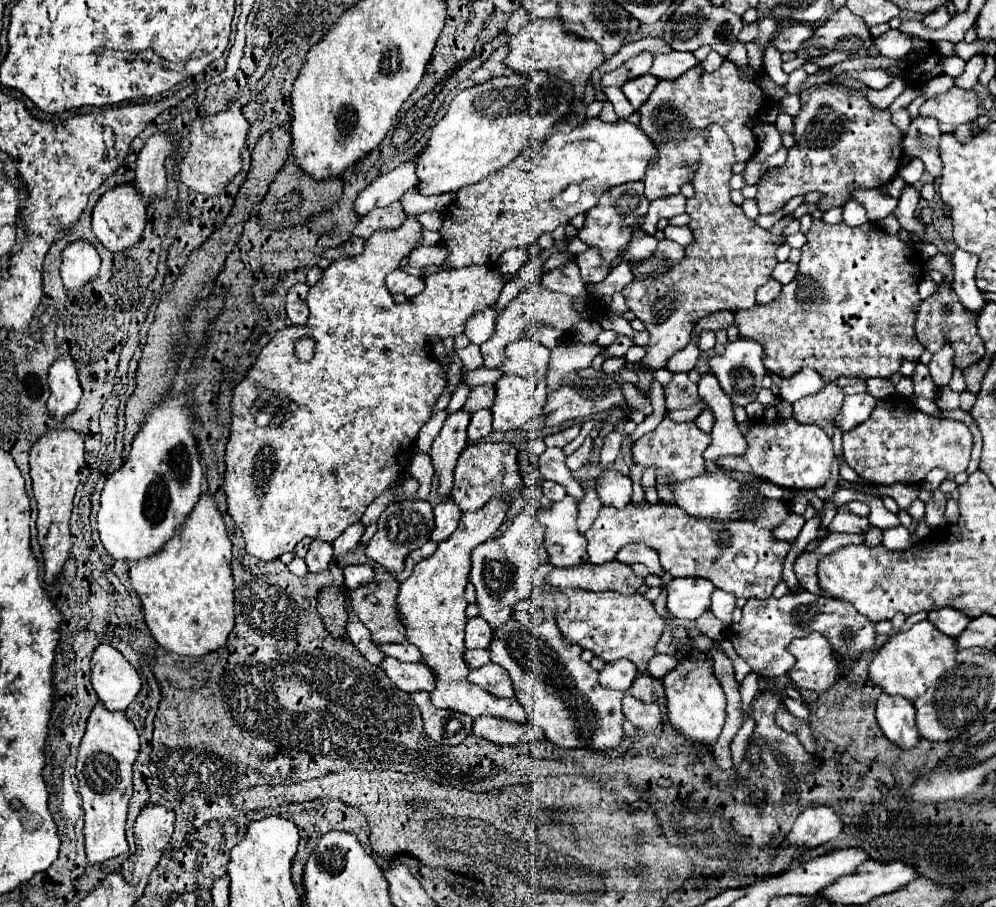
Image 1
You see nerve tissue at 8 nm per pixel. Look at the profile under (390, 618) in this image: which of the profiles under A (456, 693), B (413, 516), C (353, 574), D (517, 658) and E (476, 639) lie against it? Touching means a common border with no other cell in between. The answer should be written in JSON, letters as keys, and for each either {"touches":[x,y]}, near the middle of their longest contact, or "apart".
{"A":{"touches":[400,614]},"B":{"touches":[388,570]},"C":{"touches":[366,583]},"D":"apart","E":"apart"}

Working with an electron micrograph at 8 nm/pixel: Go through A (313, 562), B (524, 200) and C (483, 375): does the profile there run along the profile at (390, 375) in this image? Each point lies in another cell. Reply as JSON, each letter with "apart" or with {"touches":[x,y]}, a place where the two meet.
{"A":{"touches":[323,540]},"B":{"touches":[469,265]},"C":"apart"}

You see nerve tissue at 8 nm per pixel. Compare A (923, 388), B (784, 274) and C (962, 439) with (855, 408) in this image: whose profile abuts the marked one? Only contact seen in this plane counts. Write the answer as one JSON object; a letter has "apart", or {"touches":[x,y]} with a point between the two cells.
{"A":"apart","B":"apart","C":{"touches":[864,420]}}

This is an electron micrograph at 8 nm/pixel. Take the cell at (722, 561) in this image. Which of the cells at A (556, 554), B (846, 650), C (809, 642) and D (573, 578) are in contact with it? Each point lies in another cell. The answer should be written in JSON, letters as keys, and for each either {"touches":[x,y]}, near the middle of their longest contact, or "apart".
{"A":{"touches":[586,548]},"B":{"touches":[758,598]},"C":"apart","D":{"touches":[601,563]}}

